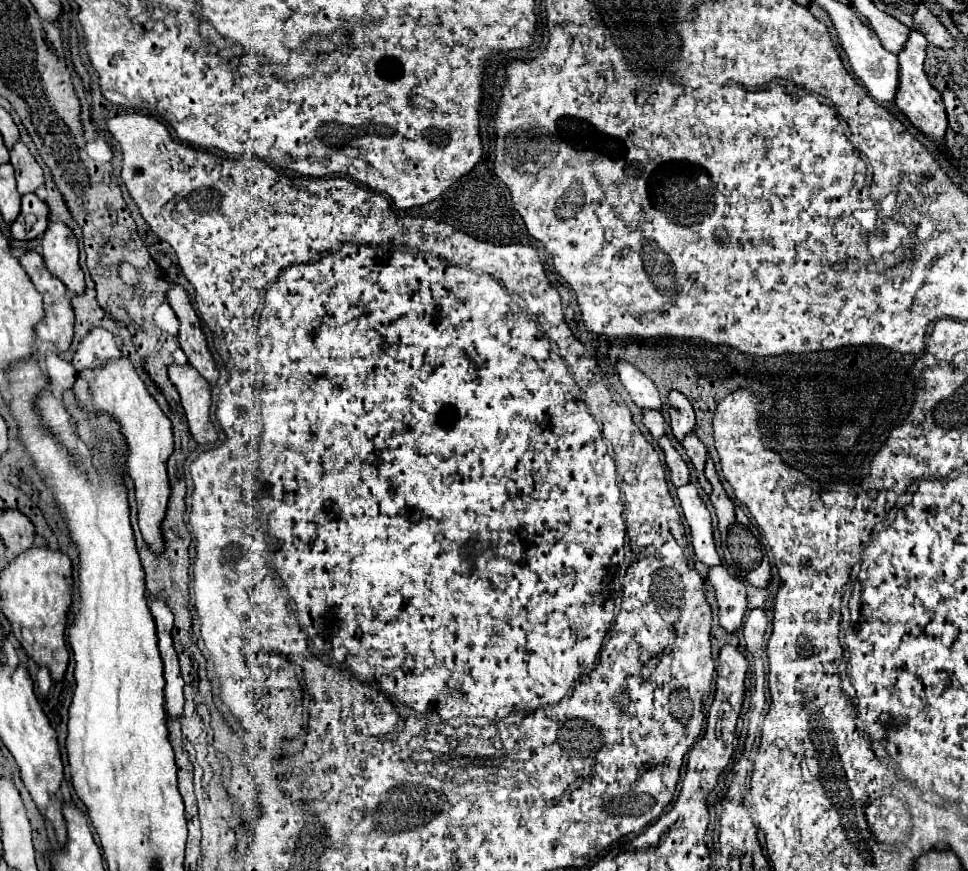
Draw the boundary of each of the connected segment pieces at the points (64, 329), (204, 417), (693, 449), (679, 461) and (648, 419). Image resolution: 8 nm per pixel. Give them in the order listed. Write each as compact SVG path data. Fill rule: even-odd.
M36 251L24 253L20 257L20 265L44 297L46 317L36 325L36 335L44 341L52 341L58 351L68 351L74 337L74 311L66 297L66 287L46 271L42 255Z
M170 365L168 377L180 393L182 407L194 441L200 445L214 443L218 439L218 433L210 419L212 399L208 381L192 365Z
M690 433L690 435L682 441L682 447L686 449L686 455L690 457L690 461L692 461L694 469L696 469L696 473L698 473L698 481L700 481L702 489L704 489L706 493L710 493L710 483L708 483L706 477L704 477L704 465L706 465L706 459L708 459L706 447L702 445L702 441L700 441L694 433Z
M664 437L664 443L658 443L662 449L664 449L664 455L666 455L666 465L670 469L670 479L676 487L680 485L686 485L690 483L690 469L688 465L684 463L684 459L680 457L680 453L670 445L670 441Z
M644 411L644 425L650 429L652 437L656 441L662 441L662 437L666 435L666 429L664 429L664 419L660 413L654 413L654 411Z

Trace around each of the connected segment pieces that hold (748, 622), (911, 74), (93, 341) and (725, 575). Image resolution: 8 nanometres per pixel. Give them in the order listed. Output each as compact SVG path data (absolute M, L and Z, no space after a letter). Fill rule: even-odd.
M752 609L744 619L744 643L754 659L766 659L766 643L768 643L768 617L762 609Z
M912 31L908 43L900 51L900 55L898 55L898 59L900 59L900 87L896 93L896 105L920 133L924 133L938 149L944 149L944 135L946 135L948 119L946 119L946 109L944 109L940 93L928 83L928 77L924 73L926 45L928 45L926 37L918 31Z
M96 327L80 341L80 345L78 345L76 353L74 353L72 365L80 373L80 369L100 367L106 361L116 359L120 355L122 353L120 353L120 349L116 345L114 335L110 331L106 331L106 329L102 329L102 327Z
M712 567L708 577L716 591L720 607L720 625L728 633L734 633L742 625L744 613L747 611L746 587L742 581L734 579L724 567Z

